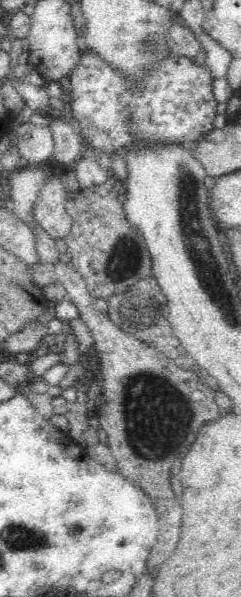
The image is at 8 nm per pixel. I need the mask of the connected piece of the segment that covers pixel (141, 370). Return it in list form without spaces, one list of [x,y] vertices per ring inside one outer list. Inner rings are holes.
[[[60,260],[53,264],[38,263],[29,266],[28,271],[37,286],[62,283],[65,287],[66,300],[78,307],[79,318],[91,331],[94,340],[93,353],[96,353],[96,359],[101,363],[99,374],[102,375],[103,380],[100,385],[104,396],[95,424],[106,431],[108,446],[117,462],[118,472],[138,484],[149,495],[152,505],[156,508],[160,521],[160,537],[148,557],[148,567],[160,567],[174,553],[182,527],[180,499],[172,492],[170,486],[170,467],[174,459],[182,458],[187,453],[201,427],[208,422],[216,421],[221,416],[222,413],[215,401],[215,391],[205,384],[200,375],[174,364],[174,359],[168,358],[163,350],[157,350],[114,325],[106,313],[100,312],[94,306],[95,299],[88,291],[84,278],[72,264],[68,265]]]

